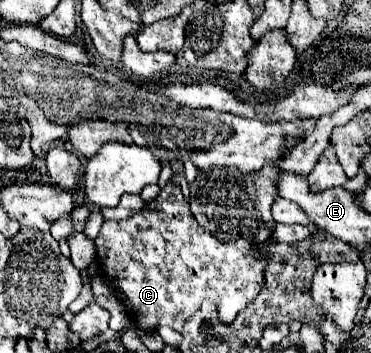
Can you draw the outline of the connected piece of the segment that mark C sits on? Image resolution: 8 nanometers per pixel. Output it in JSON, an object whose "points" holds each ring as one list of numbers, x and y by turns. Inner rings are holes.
{"points":[[168,180,160,194,142,208,140,216,120,222,104,220,94,244,104,278,126,296,128,302,124,304,130,312,134,312,136,318,142,318,136,320,136,326,140,326,142,330,170,326,176,332,180,332,182,324,194,312,200,310,200,302,206,298,218,304,222,322,230,324,236,318,236,314,256,298,260,286,264,284,264,262,262,258,252,256,258,244,248,244,246,240,222,242,208,234,204,228,200,228,188,208,188,202,182,196,182,190,174,180]]}

